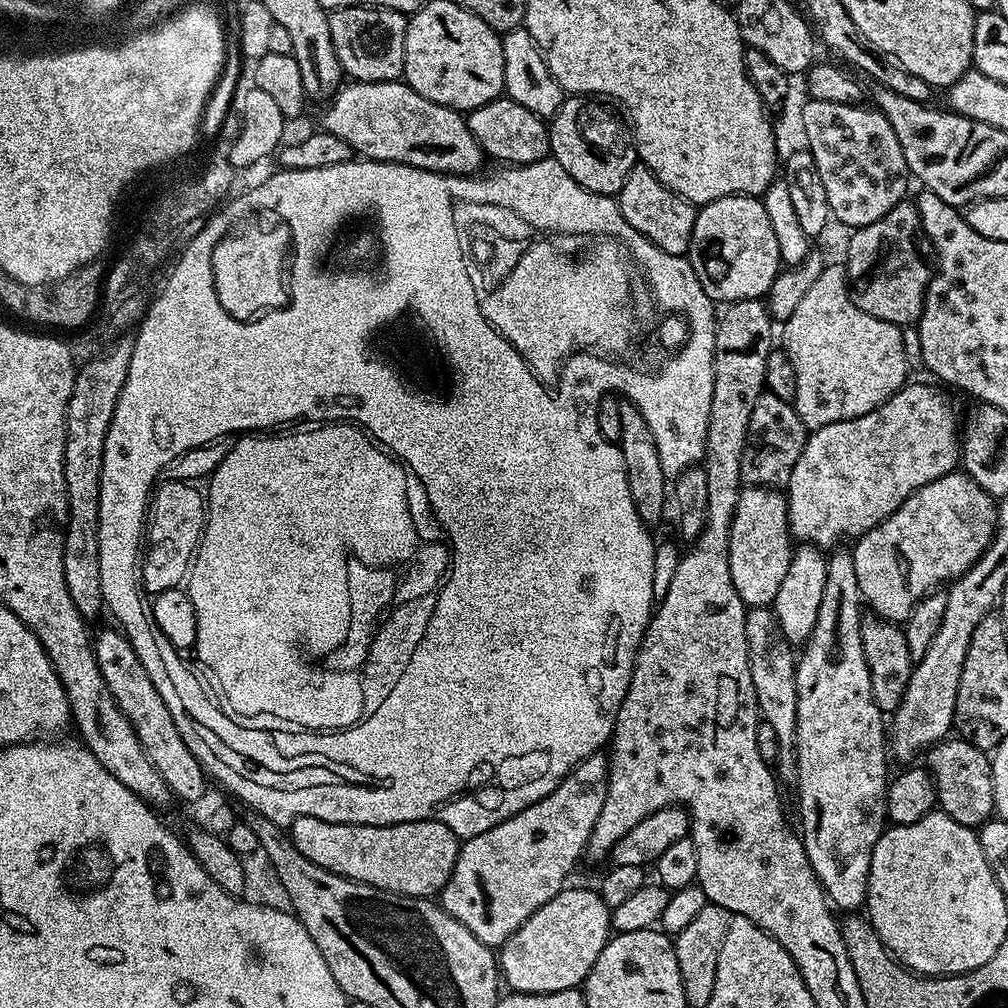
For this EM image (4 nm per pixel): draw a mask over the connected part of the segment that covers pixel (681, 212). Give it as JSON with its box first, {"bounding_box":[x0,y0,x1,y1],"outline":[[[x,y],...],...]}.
{"bounding_box":[618,166,697,256],"outline":[[[637,166],[630,170],[622,190],[618,193],[618,203],[622,218],[638,230],[654,246],[666,250],[666,254],[683,256],[690,246],[690,238],[696,221],[697,205],[689,200],[683,200],[678,194],[674,194],[650,169]]]}

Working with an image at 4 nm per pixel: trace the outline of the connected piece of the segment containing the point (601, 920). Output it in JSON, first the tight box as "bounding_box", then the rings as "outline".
{"bounding_box":[499,887,614,992],"outline":[[[565,887],[536,911],[499,949],[502,980],[514,992],[557,992],[580,988],[598,954],[608,945],[614,916],[599,891]]]}

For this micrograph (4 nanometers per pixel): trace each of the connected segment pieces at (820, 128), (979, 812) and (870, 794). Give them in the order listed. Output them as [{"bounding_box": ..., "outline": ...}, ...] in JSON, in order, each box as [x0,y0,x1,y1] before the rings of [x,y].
[{"bounding_box":[800,98,910,230],"outline":[[[813,98],[807,101],[800,118],[808,150],[825,187],[829,213],[848,230],[878,222],[907,197],[910,181],[908,163],[890,122],[880,111],[868,112],[855,104]]]},{"bounding_box":[927,738,996,830],"outline":[[[963,738],[952,739],[945,739],[927,753],[927,767],[936,786],[939,811],[954,818],[954,822],[976,830],[992,820],[996,810],[992,762],[985,749],[970,744]]]},{"bounding_box":[794,562,890,904],"outline":[[[844,562],[841,568],[830,566],[826,570],[826,586],[828,592],[834,594],[840,591],[840,605],[836,608],[836,616],[832,612],[825,611],[818,621],[818,636],[828,640],[832,635],[836,635],[836,644],[840,647],[840,656],[803,656],[799,657],[796,665],[796,770],[794,779],[800,787],[800,820],[804,823],[804,833],[802,839],[809,849],[816,848],[816,852],[808,852],[808,861],[812,871],[816,873],[816,879],[823,886],[823,889],[833,898],[844,904],[863,903],[868,894],[868,871],[872,861],[872,851],[878,842],[878,838],[884,833],[886,827],[886,789],[890,784],[888,776],[888,766],[884,762],[884,748],[886,752],[886,720],[880,708],[876,705],[876,699],[872,693],[872,683],[870,682],[870,672],[868,670],[868,660],[864,656],[864,639],[860,637],[860,604],[862,597],[860,594],[860,583],[858,574],[850,562]]]}]

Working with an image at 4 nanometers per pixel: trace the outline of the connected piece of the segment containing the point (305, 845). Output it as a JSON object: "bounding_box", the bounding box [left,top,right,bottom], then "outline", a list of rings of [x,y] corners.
{"bounding_box":[290,816,461,898],"outline":[[[300,816],[290,825],[290,839],[307,860],[335,876],[381,888],[384,892],[421,898],[431,897],[444,887],[454,870],[461,845],[450,826],[437,820],[373,824]]]}

